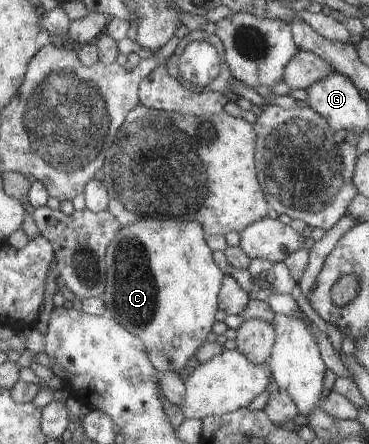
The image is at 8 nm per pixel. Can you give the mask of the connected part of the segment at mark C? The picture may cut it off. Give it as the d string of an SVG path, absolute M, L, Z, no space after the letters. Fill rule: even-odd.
M139 217L130 225L121 226L105 251L106 281L100 296L105 314L142 339L146 354L159 374L165 371L183 373L215 321L217 293L224 274L211 259L204 232L197 221Z

